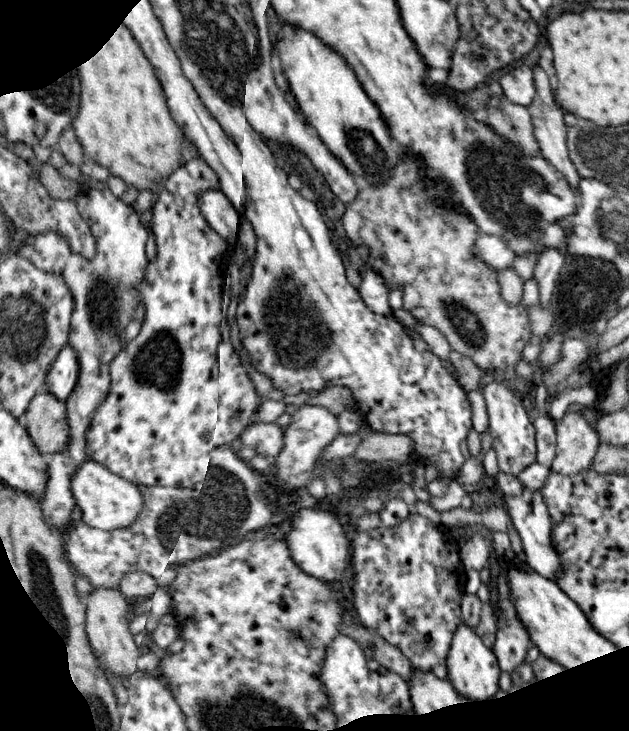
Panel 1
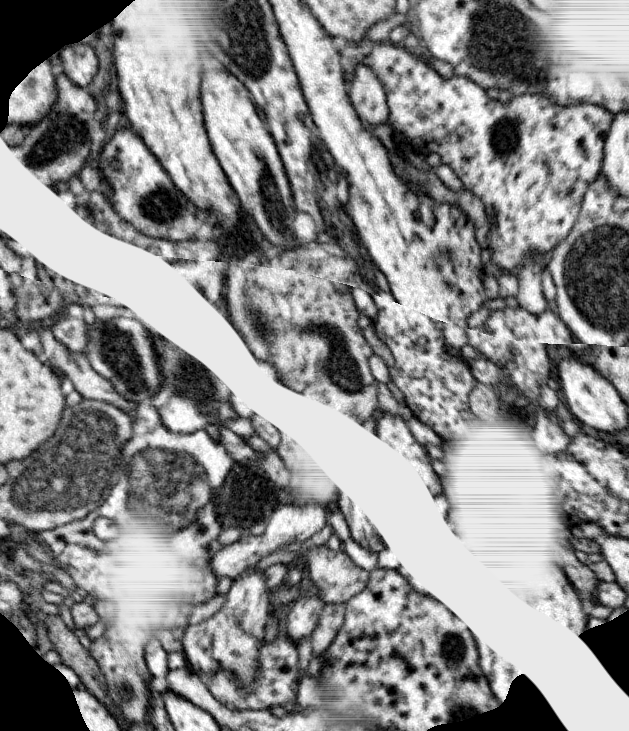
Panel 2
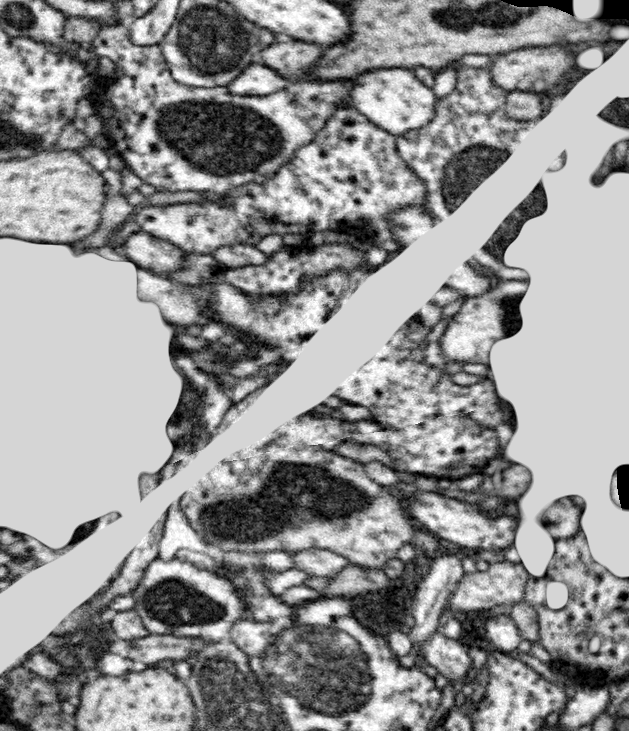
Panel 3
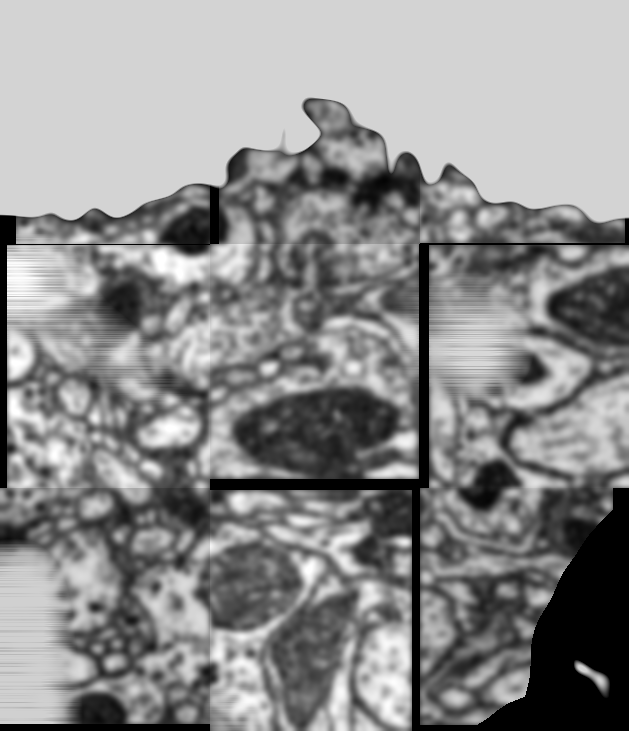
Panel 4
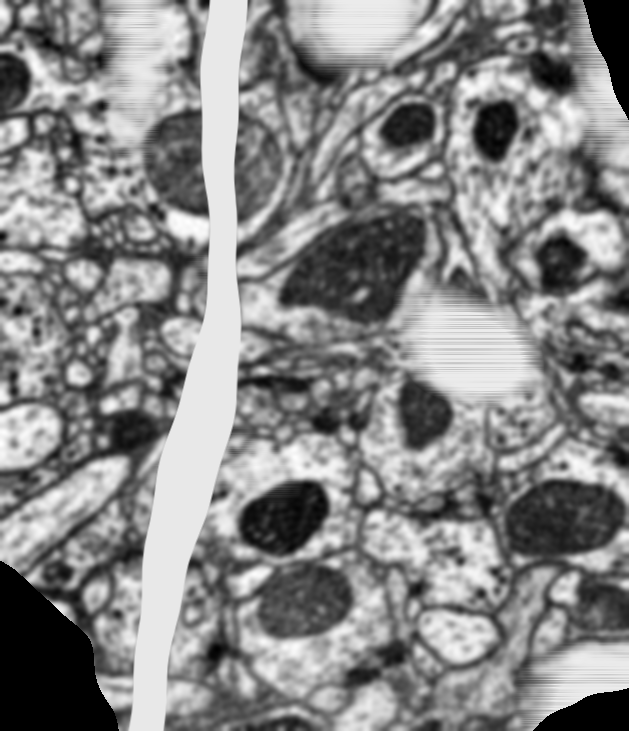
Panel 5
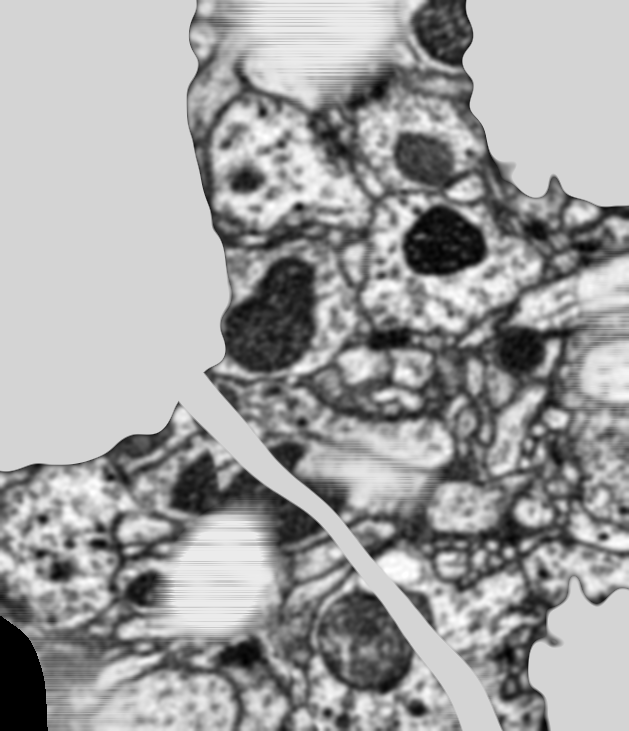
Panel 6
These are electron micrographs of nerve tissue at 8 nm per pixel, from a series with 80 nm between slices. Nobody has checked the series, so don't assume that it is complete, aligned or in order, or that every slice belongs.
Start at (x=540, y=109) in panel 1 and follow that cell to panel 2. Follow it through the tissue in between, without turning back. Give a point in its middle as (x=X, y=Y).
(x=89, y=384)

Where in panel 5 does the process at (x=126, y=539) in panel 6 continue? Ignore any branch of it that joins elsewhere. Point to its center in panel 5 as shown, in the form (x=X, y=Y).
(x=411, y=189)

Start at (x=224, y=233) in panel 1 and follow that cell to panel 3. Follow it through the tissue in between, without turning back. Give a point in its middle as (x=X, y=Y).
(x=147, y=252)

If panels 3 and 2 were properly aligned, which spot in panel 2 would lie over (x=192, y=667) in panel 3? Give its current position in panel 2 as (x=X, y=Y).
(x=76, y=402)

